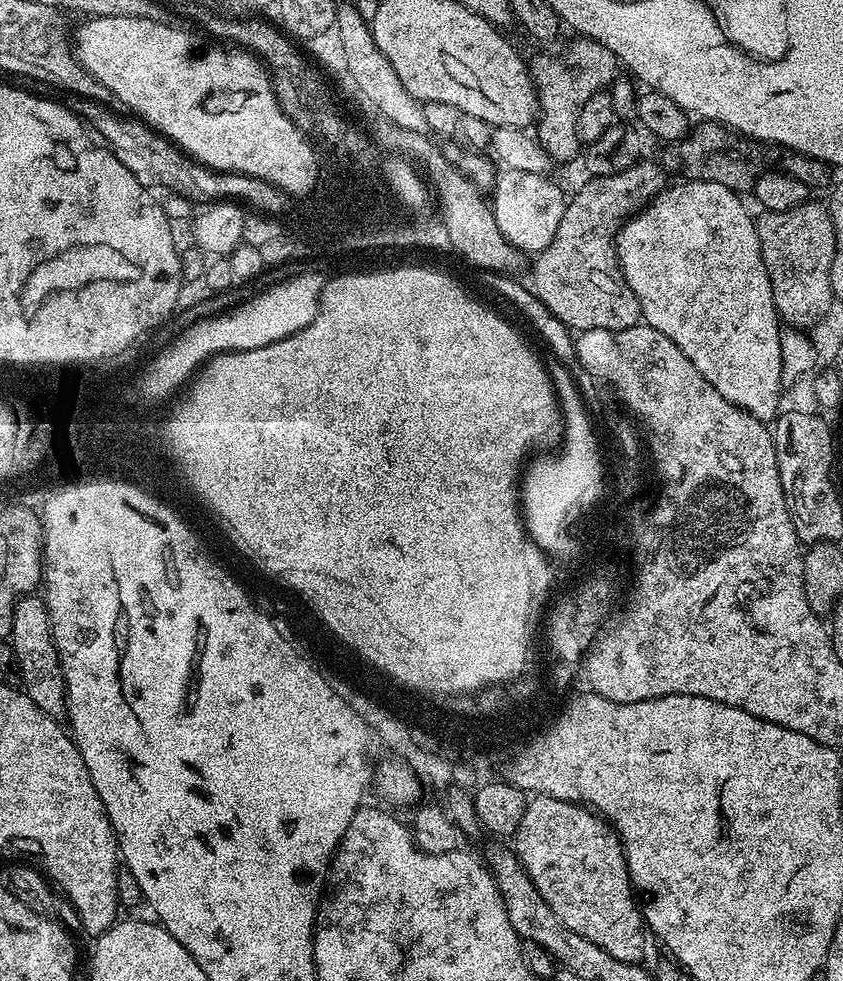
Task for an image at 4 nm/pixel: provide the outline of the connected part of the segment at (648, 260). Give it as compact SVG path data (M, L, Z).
M684 180L679 183L673 188L672 185L665 187L664 191L659 192L646 208L640 209L635 216L621 223L620 230L616 234L615 246L616 257L620 263L624 280L630 286L630 290L634 290L634 298L638 298L643 323L658 330L658 334L666 334L666 338L670 338L670 342L674 342L674 346L678 346L678 350L682 350L682 354L686 354L686 358L690 358L690 362L694 362L694 370L698 370L698 374L702 374L702 378L706 378L706 382L710 382L710 386L714 386L714 390L718 390L718 394L722 394L722 398L726 398L726 402L746 410L754 418L765 422L771 421L782 408L780 407L782 321L776 314L776 303L770 286L770 278L766 274L766 266L762 262L762 250L758 242L753 213L748 213L744 209L743 202L740 201L743 199L726 186L722 186L722 182Z

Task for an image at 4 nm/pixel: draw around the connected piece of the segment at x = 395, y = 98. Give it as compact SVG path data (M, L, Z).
M340 4L336 9L336 20L340 24L340 35L343 36L344 49L348 55L348 65L352 69L352 75L359 80L360 87L371 96L371 104L381 113L383 119L397 124L402 130L423 133L424 104L413 98L402 86L398 74L394 74L394 66L390 66L386 54L378 50L378 46L372 37L372 29L366 16L363 16L352 4Z

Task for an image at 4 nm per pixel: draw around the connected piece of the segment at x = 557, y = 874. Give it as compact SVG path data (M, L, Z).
M537 795L527 801L522 822L514 837L514 851L526 874L538 886L538 894L546 898L550 910L574 934L602 946L606 954L618 958L618 962L641 963L644 956L646 925L640 911L638 897L632 887L632 879L626 866L624 847L607 820L582 804L571 804L553 796Z

